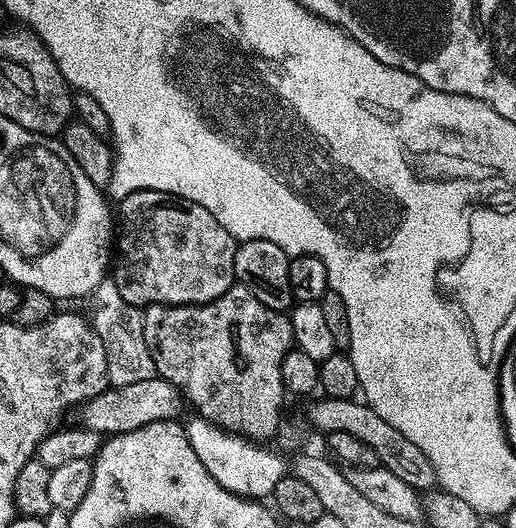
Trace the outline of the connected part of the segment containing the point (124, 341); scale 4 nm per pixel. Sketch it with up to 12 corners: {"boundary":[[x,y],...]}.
{"boundary":[[114,279],[89,297],[91,328],[116,388],[156,375],[142,307]]}

